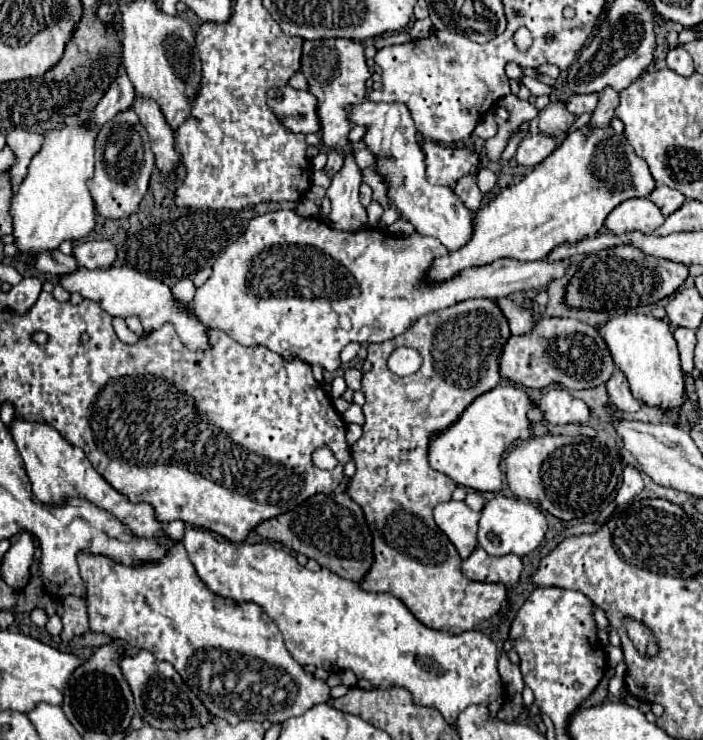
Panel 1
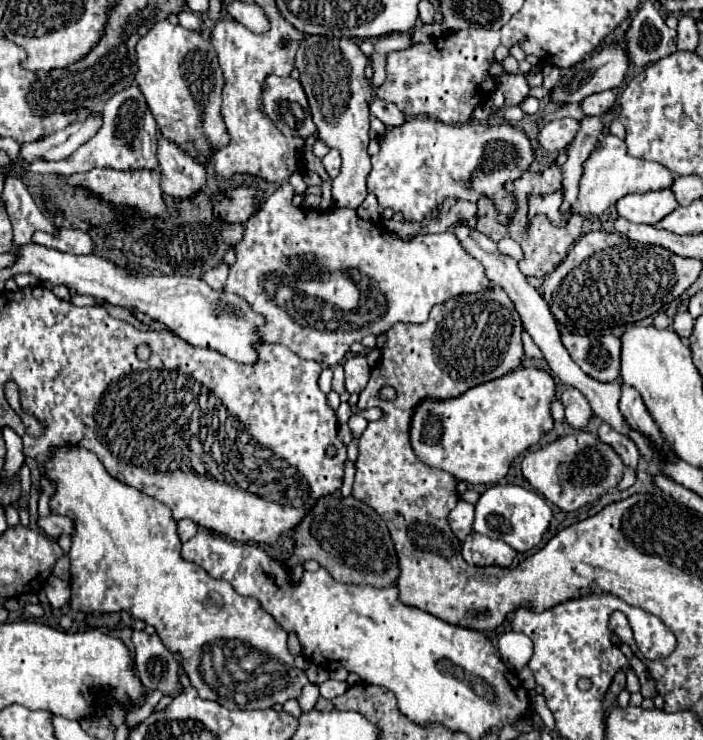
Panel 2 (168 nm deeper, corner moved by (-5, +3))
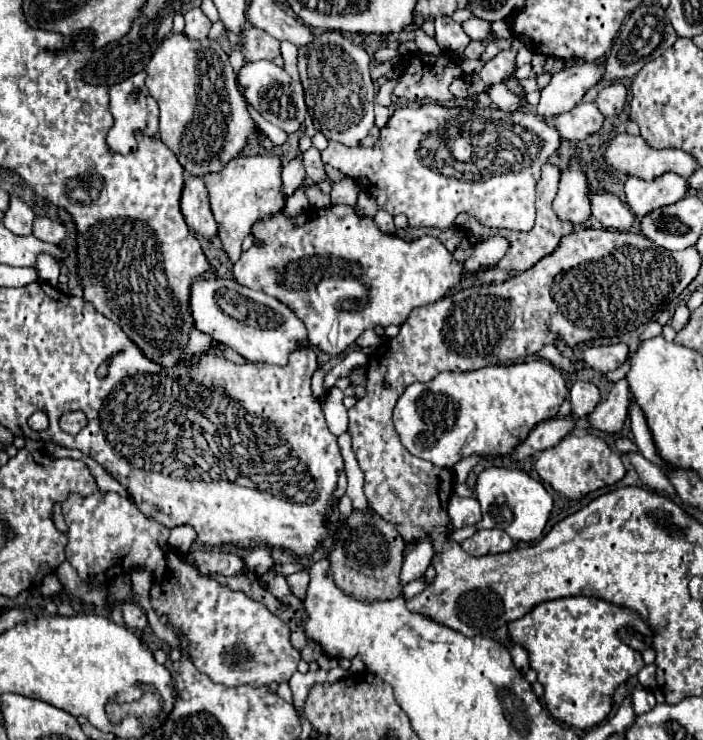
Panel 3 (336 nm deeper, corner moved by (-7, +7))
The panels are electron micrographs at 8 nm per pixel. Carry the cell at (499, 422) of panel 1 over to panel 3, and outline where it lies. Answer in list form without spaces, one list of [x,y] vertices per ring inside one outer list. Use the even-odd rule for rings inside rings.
[[[533,359],[469,373],[441,373],[427,383],[413,383],[397,401],[393,423],[411,455],[451,469],[471,455],[511,455],[537,423],[557,417],[565,397],[561,371],[545,359]]]

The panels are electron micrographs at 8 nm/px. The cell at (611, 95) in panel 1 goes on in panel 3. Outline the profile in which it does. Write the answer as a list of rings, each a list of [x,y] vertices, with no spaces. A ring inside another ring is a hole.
[[[573,155],[567,167],[561,171],[559,193],[553,201],[553,209],[559,219],[571,221],[573,225],[583,223],[591,217],[589,185],[581,167],[581,159],[577,155]]]

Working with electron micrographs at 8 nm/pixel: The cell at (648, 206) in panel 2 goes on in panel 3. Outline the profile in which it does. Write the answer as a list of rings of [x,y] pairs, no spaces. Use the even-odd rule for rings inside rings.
[[[665,173],[653,181],[641,181],[637,177],[627,177],[625,197],[631,211],[641,219],[659,207],[677,203],[687,195],[685,179],[675,173]]]

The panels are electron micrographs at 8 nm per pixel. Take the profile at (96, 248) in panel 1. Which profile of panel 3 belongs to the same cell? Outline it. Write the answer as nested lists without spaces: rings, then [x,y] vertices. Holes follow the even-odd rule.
[[[37,217],[35,225],[33,225],[33,235],[41,241],[61,245],[63,239],[67,237],[67,229],[59,221],[53,221],[49,217]]]

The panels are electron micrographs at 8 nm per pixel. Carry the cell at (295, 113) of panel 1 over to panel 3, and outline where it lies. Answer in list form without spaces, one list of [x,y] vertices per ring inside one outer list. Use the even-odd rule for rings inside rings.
[[[255,61],[249,65],[243,65],[239,77],[239,85],[243,87],[243,93],[247,101],[273,125],[281,127],[285,133],[295,133],[303,127],[303,121],[307,117],[307,107],[305,107],[305,97],[303,97],[303,87],[299,81],[291,79],[291,75],[275,67],[273,61]]]

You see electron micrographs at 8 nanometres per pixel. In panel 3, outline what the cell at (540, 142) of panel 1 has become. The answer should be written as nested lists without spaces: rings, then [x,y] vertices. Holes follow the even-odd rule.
[[[579,103],[571,111],[555,117],[555,129],[563,141],[583,141],[591,133],[599,131],[603,115],[595,103]]]

